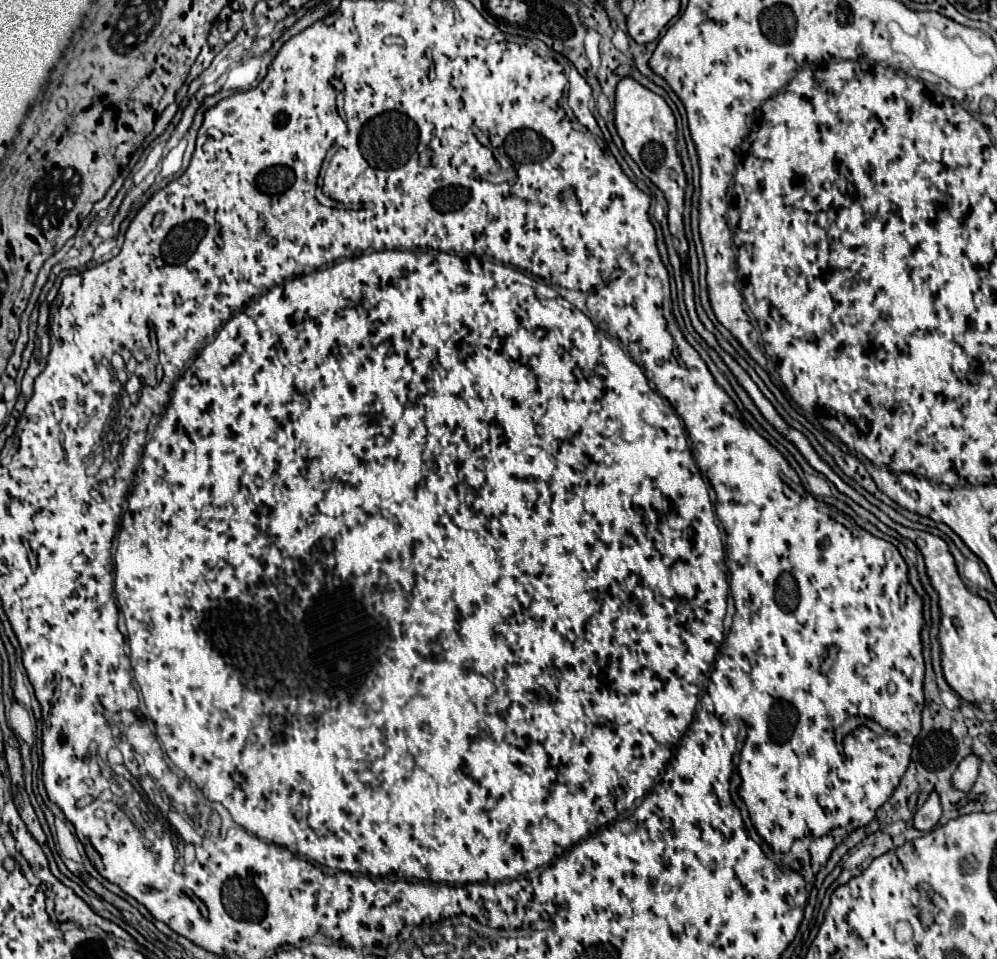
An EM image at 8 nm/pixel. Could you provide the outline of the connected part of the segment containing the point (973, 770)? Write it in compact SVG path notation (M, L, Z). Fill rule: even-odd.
M969 754L967 758L963 758L953 774L953 786L967 792L971 790L971 786L975 784L977 776L979 776L979 768L981 768L981 758L975 754Z

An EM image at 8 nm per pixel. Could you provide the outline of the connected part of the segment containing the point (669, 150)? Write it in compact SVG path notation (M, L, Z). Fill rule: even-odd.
M623 78L615 90L615 128L625 144L627 154L635 160L641 172L665 194L667 198L668 227L679 241L679 253L687 256L688 242L684 233L683 211L685 194L685 172L677 154L677 128L675 116L667 102L655 92L647 90L633 78Z

